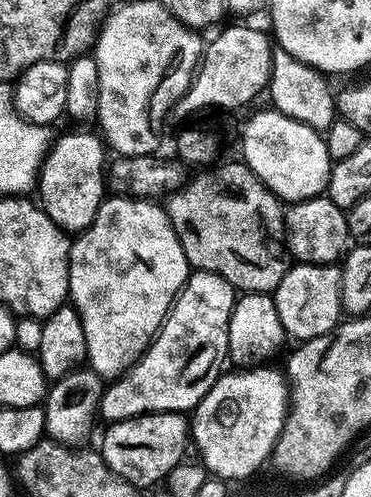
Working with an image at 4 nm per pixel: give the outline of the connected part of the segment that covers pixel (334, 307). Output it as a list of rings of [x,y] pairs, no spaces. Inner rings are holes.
[[[298,262],[286,271],[284,278],[280,278],[280,286],[274,288],[272,295],[276,302],[276,314],[280,314],[280,322],[291,341],[301,342],[317,336],[328,336],[338,327],[344,316],[342,299],[340,298],[341,277],[342,270],[338,264],[304,264]]]

